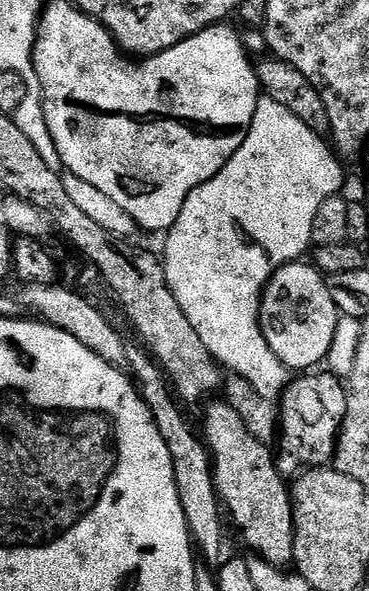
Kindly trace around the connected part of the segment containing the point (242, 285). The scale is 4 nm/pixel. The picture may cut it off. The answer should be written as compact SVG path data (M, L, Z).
M262 97L257 101L255 117L251 121L251 129L247 133L243 145L239 145L239 149L233 154L231 161L227 161L227 165L223 165L223 169L219 173L215 173L215 177L211 177L211 181L199 185L199 189L195 189L189 194L187 201L183 201L183 209L179 209L179 217L175 221L175 225L164 236L163 262L167 273L167 285L171 285L171 293L175 293L175 301L179 301L183 313L187 313L187 321L191 321L191 325L195 325L195 333L199 333L203 345L207 345L207 349L214 359L226 372L243 377L256 392L263 393L263 397L268 399L276 400L281 392L289 386L291 371L279 361L279 357L275 357L275 353L271 353L271 345L267 345L261 332L261 295L265 292L269 278L278 269L285 266L286 263L298 262L304 256L301 254L305 250L307 250L306 252L310 250L313 242L311 225L315 225L315 213L319 213L319 205L323 205L323 201L327 201L327 197L342 194L341 186L345 183L345 171L341 166L343 166L342 160L338 158L332 146L322 136L311 133L311 129L307 129L307 125L303 125L303 121L299 121L299 117L295 117L295 113L291 113L291 109L283 109L283 105L279 105L279 101Z

